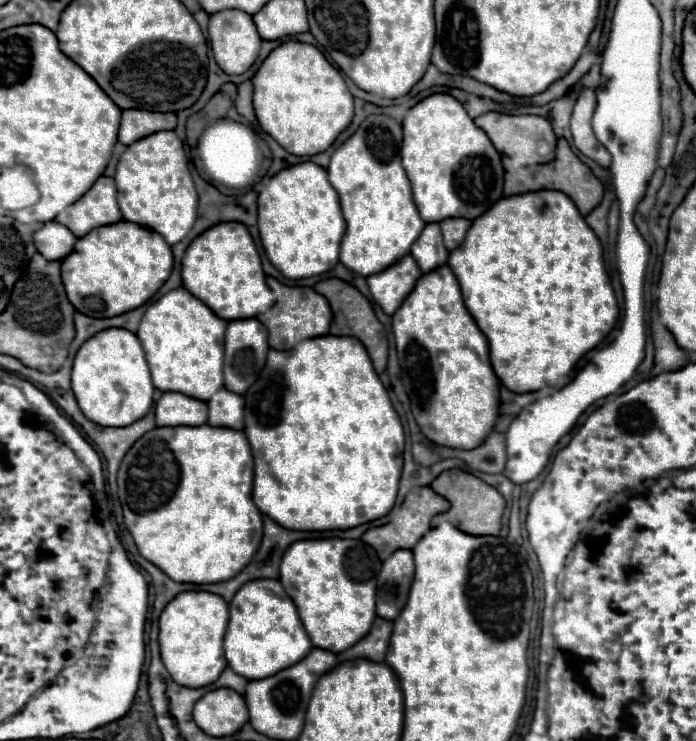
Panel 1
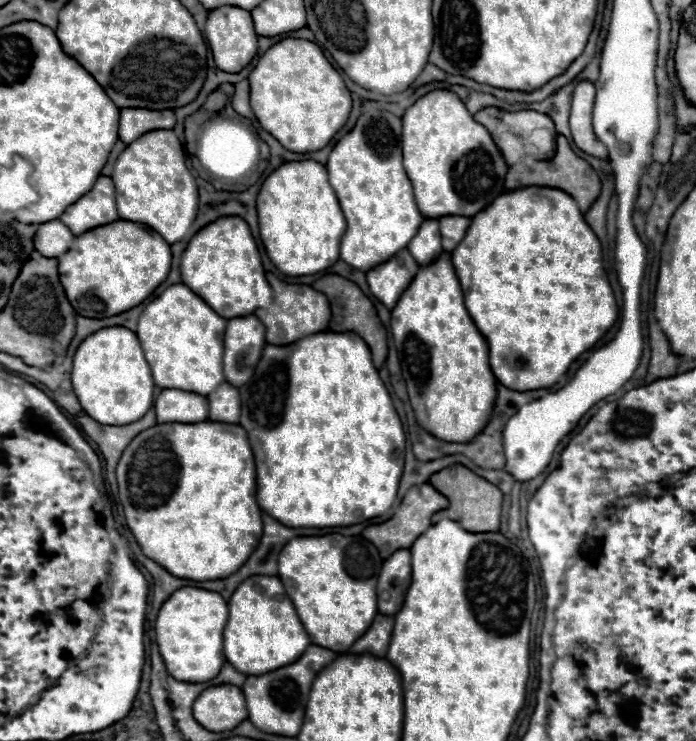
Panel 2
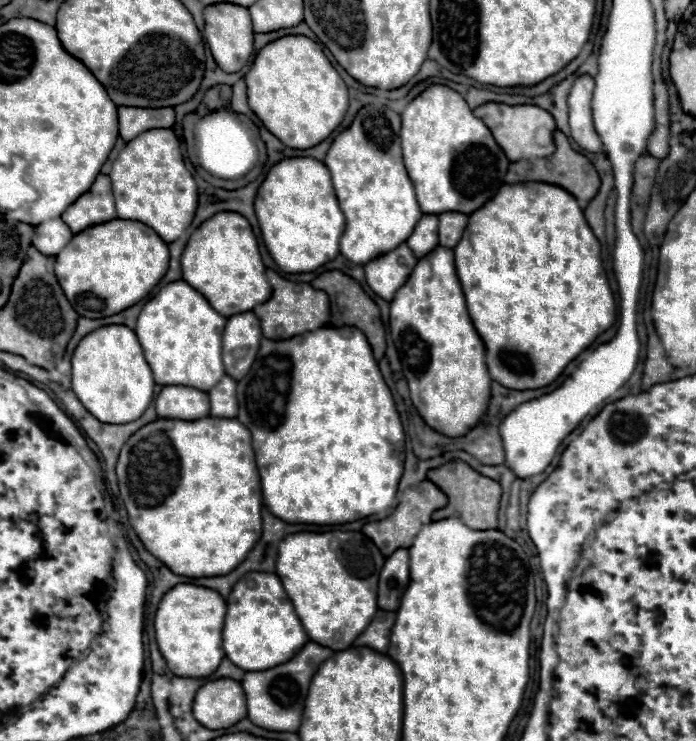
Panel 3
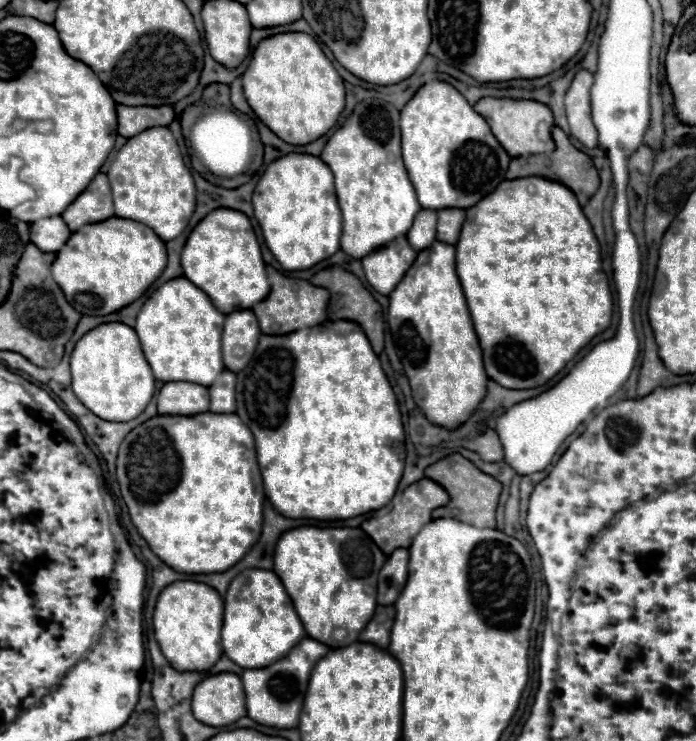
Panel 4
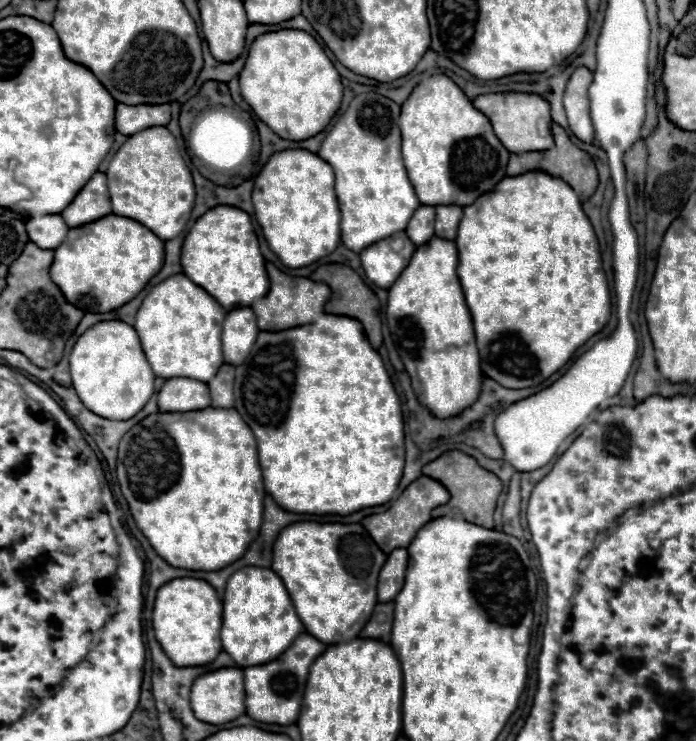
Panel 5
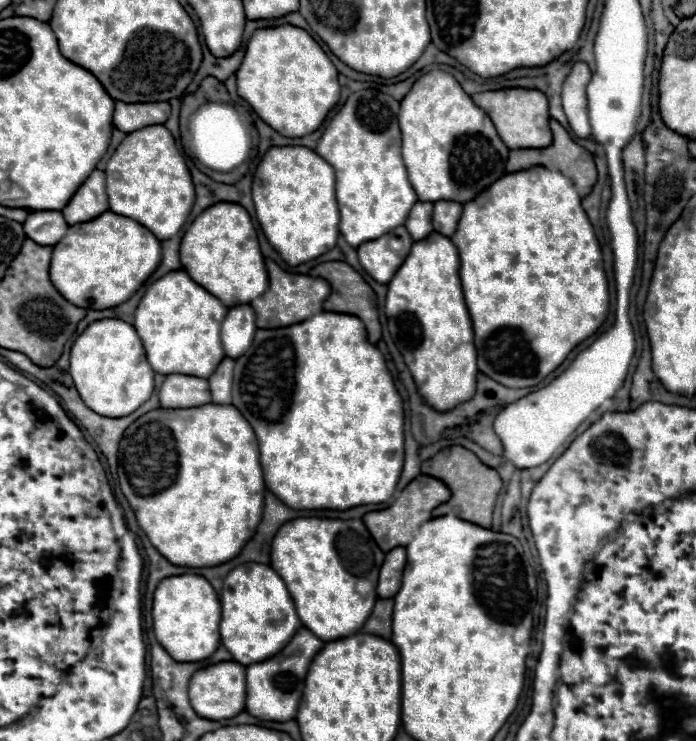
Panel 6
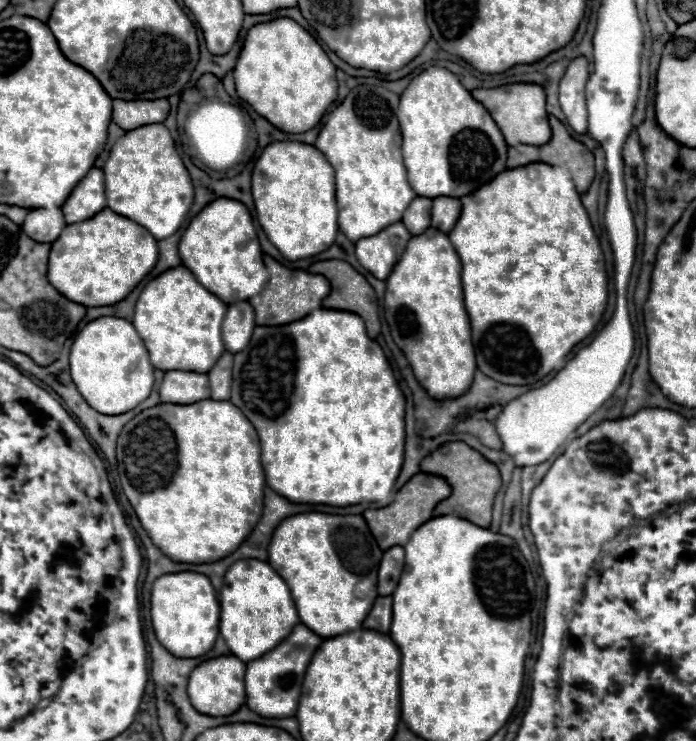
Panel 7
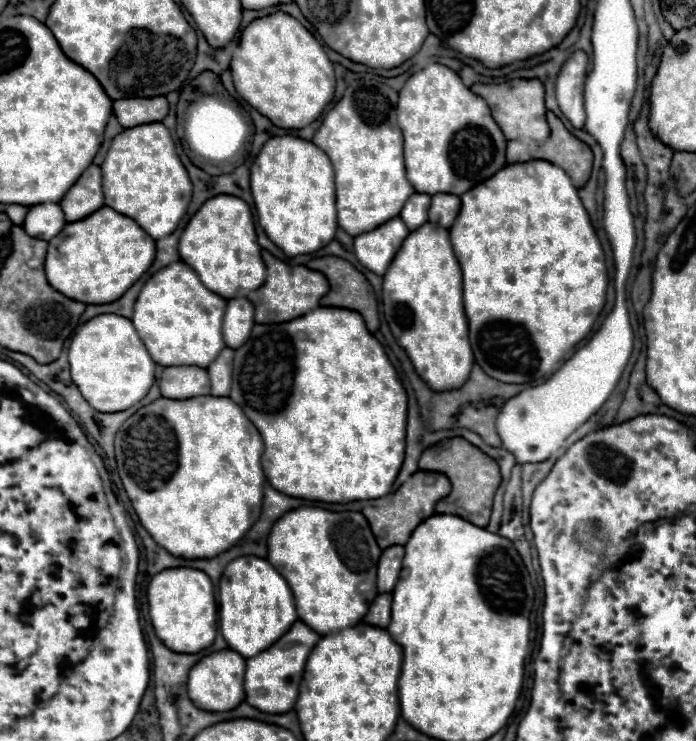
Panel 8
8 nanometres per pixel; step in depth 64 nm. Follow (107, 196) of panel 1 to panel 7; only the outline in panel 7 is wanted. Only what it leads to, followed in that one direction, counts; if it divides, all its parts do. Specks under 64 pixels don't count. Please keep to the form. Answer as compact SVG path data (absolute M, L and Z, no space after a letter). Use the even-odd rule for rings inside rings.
M90 168L84 180L78 182L78 188L70 192L66 204L62 206L62 214L66 216L68 224L84 222L106 208L104 196L104 176L100 168Z

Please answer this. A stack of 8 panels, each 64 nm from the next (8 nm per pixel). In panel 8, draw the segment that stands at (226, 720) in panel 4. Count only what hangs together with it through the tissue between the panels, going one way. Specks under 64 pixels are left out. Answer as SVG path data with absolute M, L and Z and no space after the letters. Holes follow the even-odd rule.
M232 648L218 650L214 654L204 656L188 672L190 700L194 700L194 704L198 704L198 708L208 710L208 712L234 710L246 698L246 694L244 694L244 668L246 668L246 660L242 656L238 656L238 652L234 652Z

